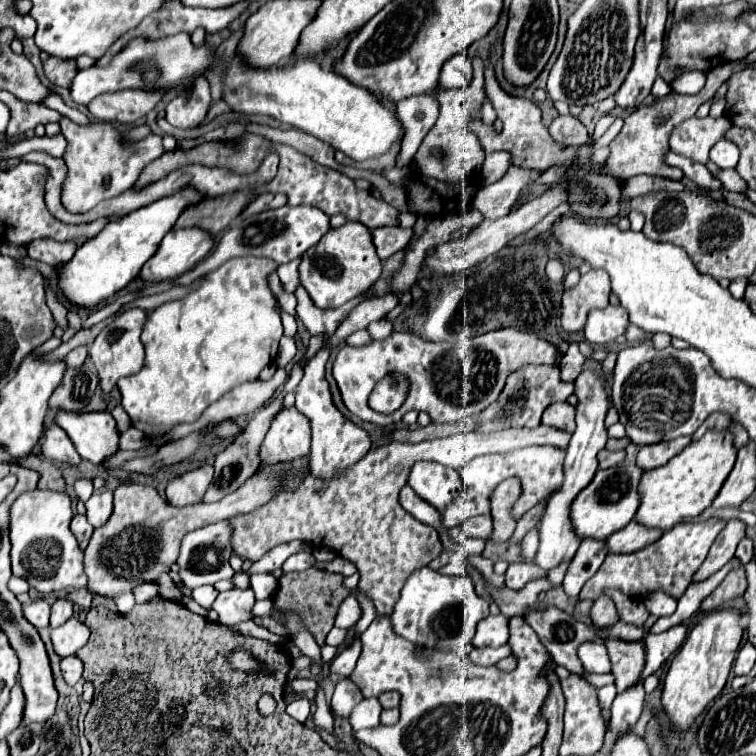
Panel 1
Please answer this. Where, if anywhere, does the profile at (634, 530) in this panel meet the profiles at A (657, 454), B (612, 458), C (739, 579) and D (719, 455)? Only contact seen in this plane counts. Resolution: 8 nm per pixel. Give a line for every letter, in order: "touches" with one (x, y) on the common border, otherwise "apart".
A: apart
B: apart
C: apart
D: touches (646, 526)

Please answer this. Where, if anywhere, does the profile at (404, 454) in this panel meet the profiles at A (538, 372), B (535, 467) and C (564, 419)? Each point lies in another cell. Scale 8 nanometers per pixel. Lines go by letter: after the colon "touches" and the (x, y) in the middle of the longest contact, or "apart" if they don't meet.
A: touches (509, 428)
B: touches (512, 450)
C: touches (557, 428)

